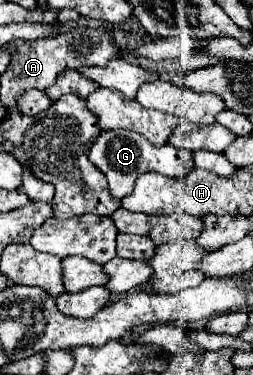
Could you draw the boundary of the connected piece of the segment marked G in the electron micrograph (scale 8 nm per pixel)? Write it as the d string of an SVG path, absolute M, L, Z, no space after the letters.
M104 130L90 148L90 160L108 178L110 194L114 198L124 198L134 190L134 180L144 172L158 172L172 178L182 178L194 168L192 152L174 148L170 142L164 146L150 144L142 134L132 130Z

